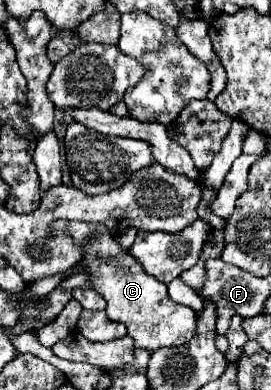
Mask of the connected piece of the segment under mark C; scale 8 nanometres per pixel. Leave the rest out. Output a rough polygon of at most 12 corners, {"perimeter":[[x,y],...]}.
{"perimeter":[[58,221],[76,241],[108,319],[134,347],[180,347],[196,313],[168,297],[108,229]]}

